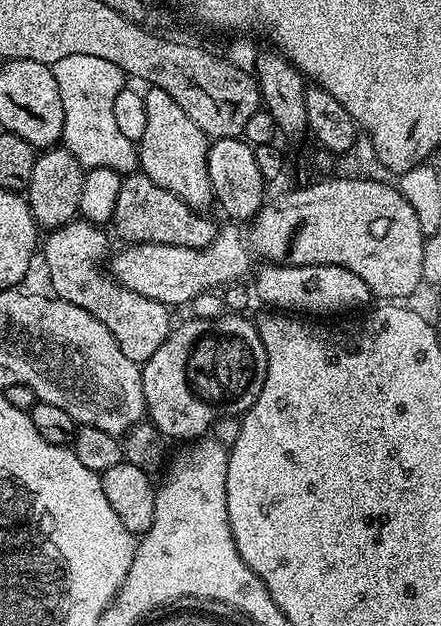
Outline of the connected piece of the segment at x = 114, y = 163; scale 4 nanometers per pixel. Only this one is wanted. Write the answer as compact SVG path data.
M70 55L66 59L58 59L58 63L52 65L52 74L54 79L58 79L58 95L62 95L63 148L69 149L85 170L106 167L118 171L121 175L133 172L138 165L137 146L130 139L126 139L126 135L122 135L122 130L114 119L114 99L118 96L118 91L126 87L126 74L114 63L98 59L98 55Z

